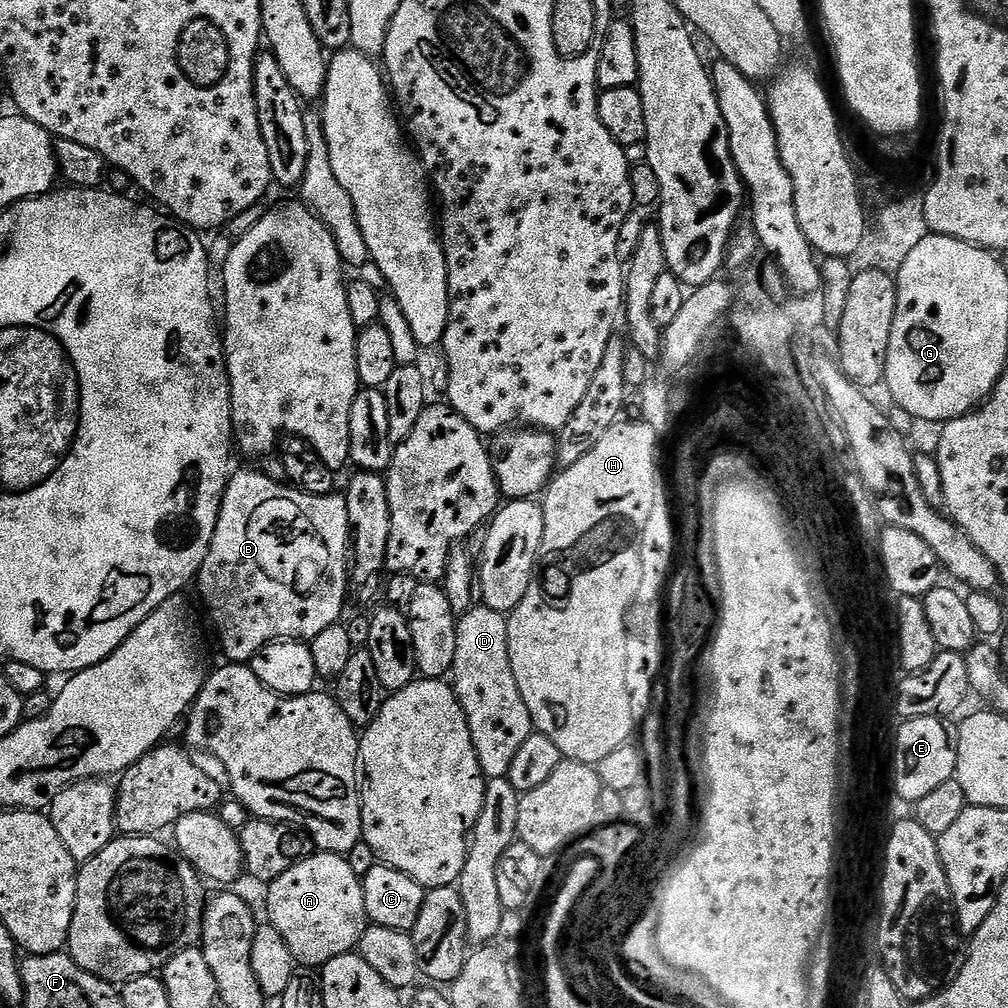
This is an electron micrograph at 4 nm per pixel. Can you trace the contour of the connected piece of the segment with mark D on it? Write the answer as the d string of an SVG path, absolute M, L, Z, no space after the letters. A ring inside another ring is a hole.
M473 606L464 616L459 617L457 649L454 652L454 666L450 676L456 697L467 716L471 730L471 740L479 756L479 764L487 779L505 779L518 754L519 747L532 735L534 729L526 704L522 701L521 691L514 679L513 666L509 656L509 628L505 613L495 612L483 606Z

